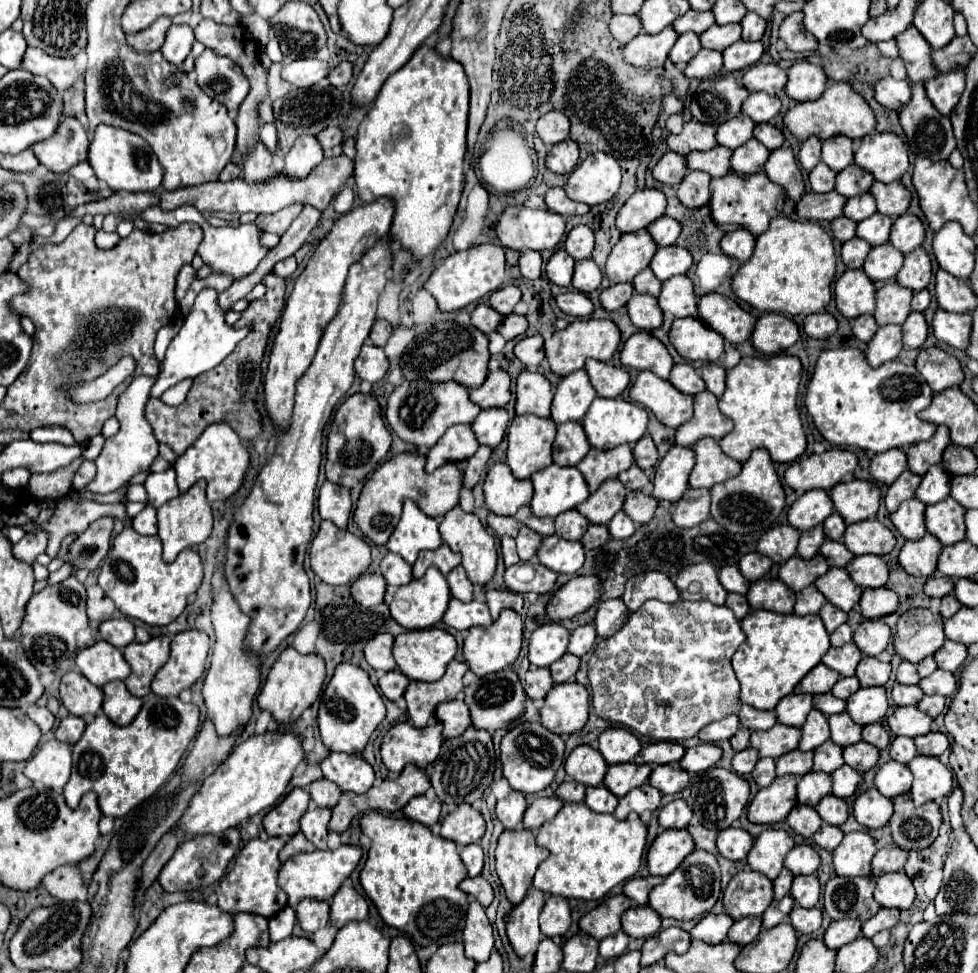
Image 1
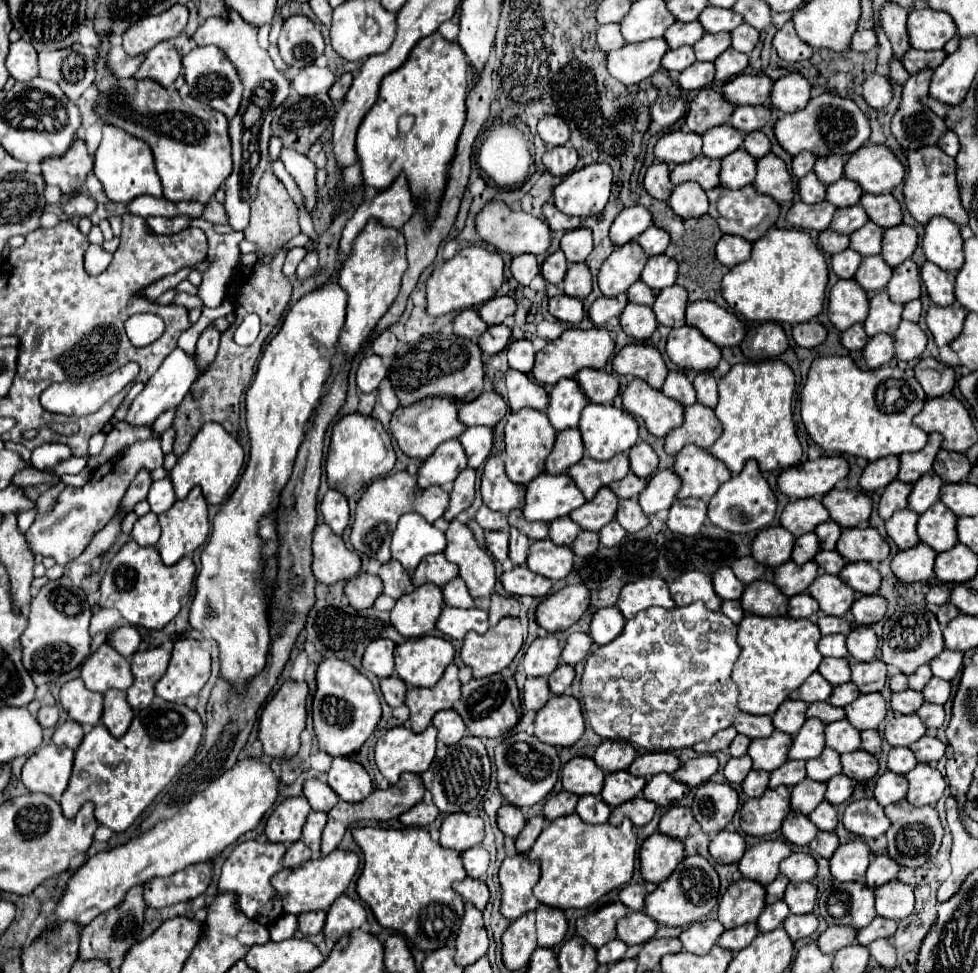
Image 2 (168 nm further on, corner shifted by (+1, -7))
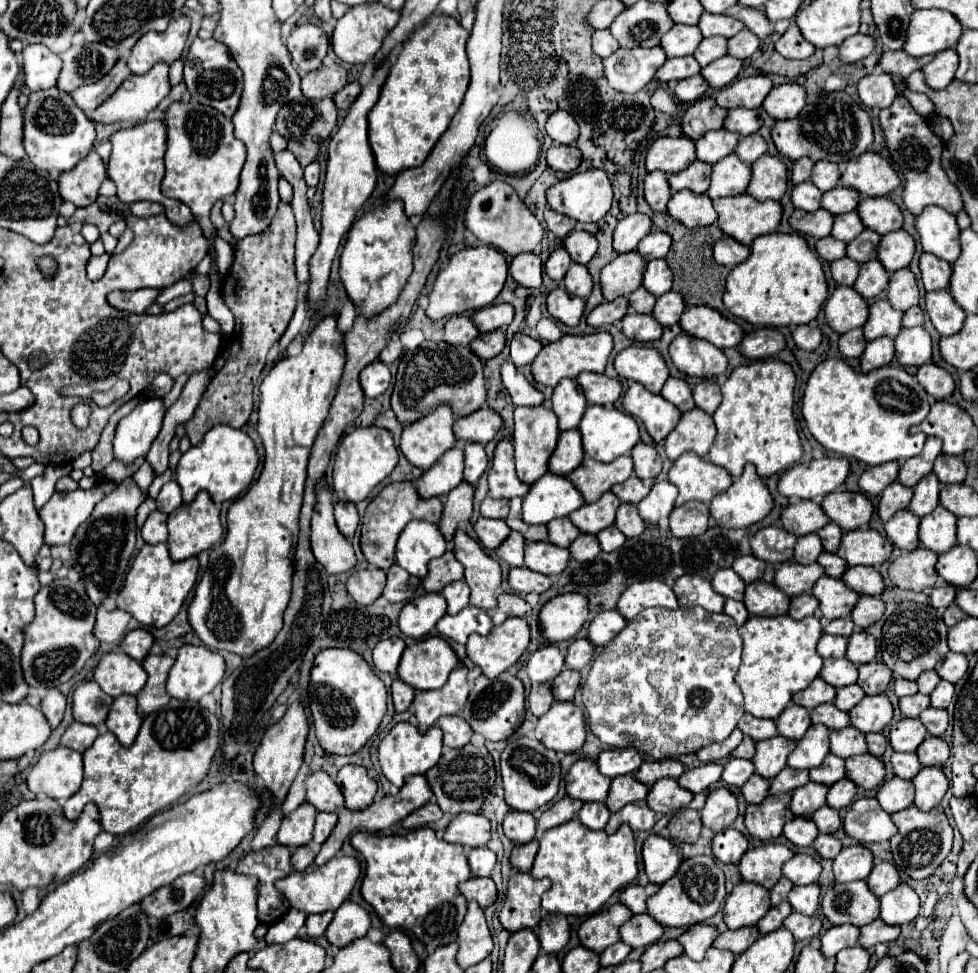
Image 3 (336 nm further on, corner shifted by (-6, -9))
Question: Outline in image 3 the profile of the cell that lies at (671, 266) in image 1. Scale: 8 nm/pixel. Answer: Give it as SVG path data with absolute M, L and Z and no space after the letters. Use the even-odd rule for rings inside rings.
M653 259L647 263L647 273L643 279L643 287L653 293L655 297L661 297L663 293L671 291L673 285L673 273L665 259Z

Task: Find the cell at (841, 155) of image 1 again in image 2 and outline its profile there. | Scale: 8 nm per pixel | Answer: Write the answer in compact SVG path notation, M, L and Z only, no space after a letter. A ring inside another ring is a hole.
M828 155L828 157L818 157L814 165L814 173L820 179L820 183L830 185L838 181L844 175L844 161L840 155Z

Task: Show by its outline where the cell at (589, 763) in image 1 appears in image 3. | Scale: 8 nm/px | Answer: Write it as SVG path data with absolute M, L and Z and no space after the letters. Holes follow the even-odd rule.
M589 759L577 761L565 777L569 797L585 801L585 803L587 801L603 803L607 799L607 793L609 793L609 783L611 783L611 779L603 777L599 773L597 765Z

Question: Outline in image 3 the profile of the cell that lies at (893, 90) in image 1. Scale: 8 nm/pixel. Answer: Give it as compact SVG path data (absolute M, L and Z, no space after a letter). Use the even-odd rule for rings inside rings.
M887 73L867 75L859 81L859 99L863 101L863 105L867 105L871 109L889 107L895 97L897 97L897 91Z

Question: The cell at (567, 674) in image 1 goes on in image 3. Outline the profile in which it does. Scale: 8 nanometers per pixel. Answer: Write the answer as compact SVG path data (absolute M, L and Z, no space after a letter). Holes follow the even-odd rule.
M563 669L555 679L553 679L553 695L557 701L571 701L577 687L581 683L581 673L573 669Z

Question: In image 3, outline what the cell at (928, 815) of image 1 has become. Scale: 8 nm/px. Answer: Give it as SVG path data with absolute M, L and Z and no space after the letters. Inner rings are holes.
M907 807L903 811L897 811L891 815L893 823L897 825L897 835L889 839L891 843L891 855L893 855L893 865L899 871L905 871L913 879L925 879L933 875L933 871L945 861L945 857L951 851L953 843L953 829L941 809L931 809L931 811L919 811L913 807Z

